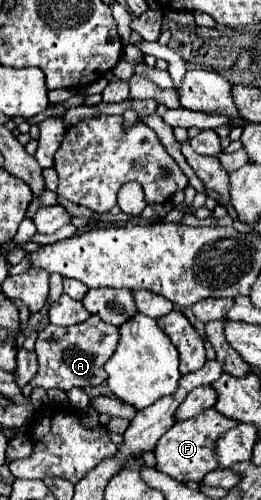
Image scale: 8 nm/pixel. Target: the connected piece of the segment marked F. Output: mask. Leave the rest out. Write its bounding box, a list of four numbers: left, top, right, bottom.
[155,407,237,483]

